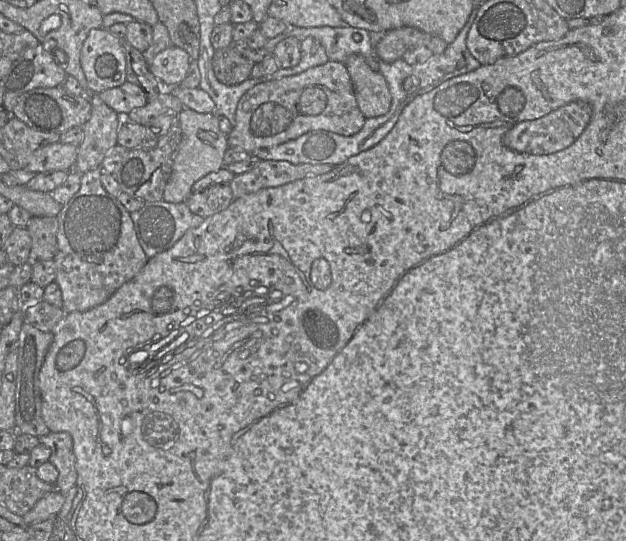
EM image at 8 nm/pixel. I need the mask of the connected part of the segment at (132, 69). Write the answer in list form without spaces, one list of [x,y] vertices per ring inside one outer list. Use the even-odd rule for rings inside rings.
[[[123,42],[126,57],[126,80],[139,86],[146,94],[148,102],[157,98],[163,91],[163,85],[150,72],[143,53]]]

